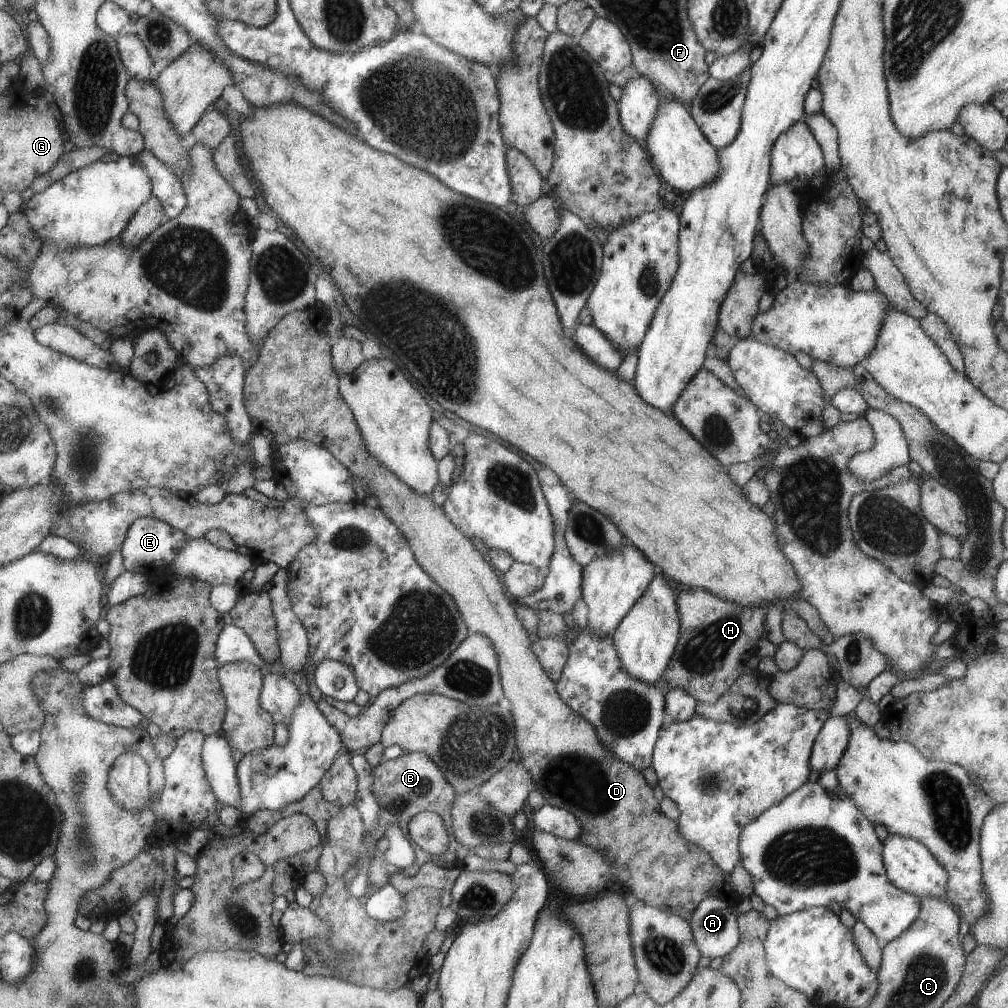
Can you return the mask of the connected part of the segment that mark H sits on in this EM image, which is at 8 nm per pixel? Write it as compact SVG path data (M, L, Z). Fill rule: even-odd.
M703 589L681 590L677 594L677 608L680 613L680 634L676 642L672 658L668 660L667 669L656 680L655 687L664 694L669 689L680 688L692 696L697 703L715 703L721 695L735 682L741 670L741 664L750 658L749 650L753 648L755 640L763 632L763 609L759 607L744 607L734 602L715 596Z

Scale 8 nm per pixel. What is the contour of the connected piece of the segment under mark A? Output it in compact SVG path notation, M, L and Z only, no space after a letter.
M711 894L704 896L689 915L694 943L703 956L727 955L740 942L738 922L735 922L735 910L727 906L725 900Z

